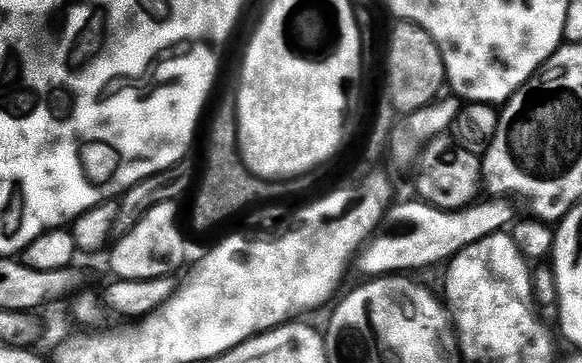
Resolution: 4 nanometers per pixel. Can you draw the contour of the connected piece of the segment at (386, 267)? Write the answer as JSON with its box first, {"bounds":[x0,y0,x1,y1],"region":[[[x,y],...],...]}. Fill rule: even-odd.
{"bounds":[356,198,512,278],"region":[[[414,198],[411,204],[395,203],[387,210],[378,231],[357,253],[356,266],[358,262],[363,277],[377,278],[391,274],[414,274],[417,268],[430,268],[433,264],[445,265],[460,250],[511,227],[512,214],[507,201],[502,198],[484,200],[454,212],[436,208],[418,198]]]}

